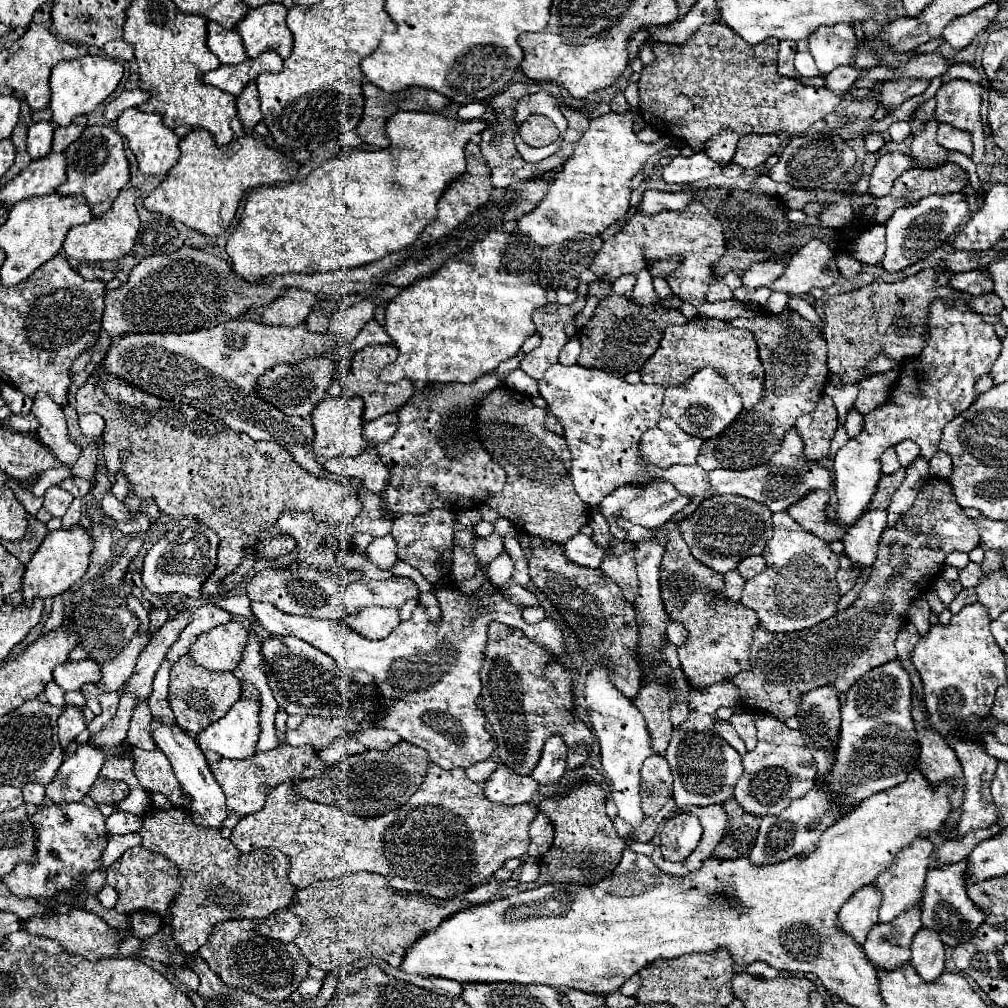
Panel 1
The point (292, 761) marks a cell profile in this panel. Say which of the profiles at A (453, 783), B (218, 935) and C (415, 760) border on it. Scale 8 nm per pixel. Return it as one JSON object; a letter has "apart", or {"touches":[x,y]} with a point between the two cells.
{"A":{"touches":[267,798]},"B":"apart","C":{"touches":[311,778]}}

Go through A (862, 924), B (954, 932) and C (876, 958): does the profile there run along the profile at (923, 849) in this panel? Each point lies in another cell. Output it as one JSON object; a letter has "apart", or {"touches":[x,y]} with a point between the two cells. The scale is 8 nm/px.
{"A":{"touches":[881,900]},"B":{"touches":[923,886]},"C":{"touches":[899,914]}}

